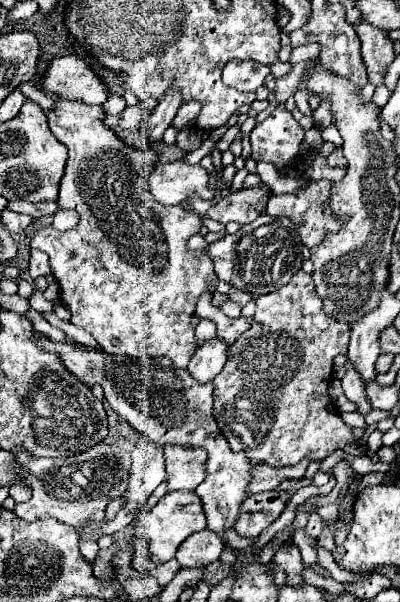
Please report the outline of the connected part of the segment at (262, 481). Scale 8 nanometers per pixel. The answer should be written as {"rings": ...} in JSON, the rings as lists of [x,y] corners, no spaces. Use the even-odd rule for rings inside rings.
{"rings":[[[305,457],[301,464],[287,466],[287,468],[273,468],[273,466],[267,466],[267,464],[255,464],[255,466],[253,466],[251,494],[263,492],[263,490],[273,490],[273,488],[277,488],[283,480],[291,480],[291,478],[297,478],[297,480],[299,480],[299,478],[303,478],[310,462],[311,460]]]}

